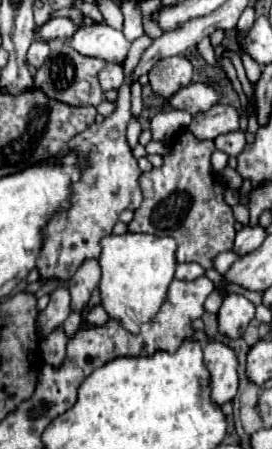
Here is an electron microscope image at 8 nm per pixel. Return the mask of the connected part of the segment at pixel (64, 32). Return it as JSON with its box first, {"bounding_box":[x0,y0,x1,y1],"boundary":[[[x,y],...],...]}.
{"bounding_box":[37,17,79,41],"boundary":[[[53,17],[49,23],[45,23],[41,29],[37,29],[37,41],[67,41],[73,37],[73,33],[79,29],[79,25],[75,25],[71,19],[65,17]]]}

